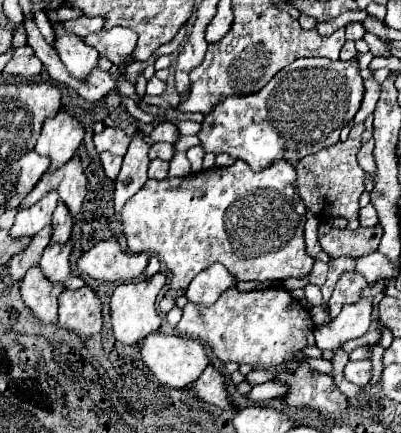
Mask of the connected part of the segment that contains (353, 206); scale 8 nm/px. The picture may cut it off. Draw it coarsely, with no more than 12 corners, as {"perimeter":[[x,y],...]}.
{"perimeter":[[364,123],[304,157],[298,193],[308,211],[358,219]]}

